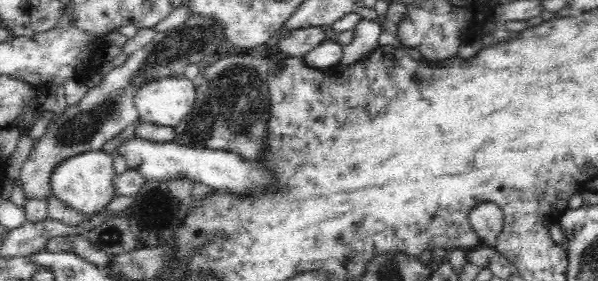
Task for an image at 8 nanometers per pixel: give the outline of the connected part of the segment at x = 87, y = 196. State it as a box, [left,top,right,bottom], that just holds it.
[50,150,115,215]

